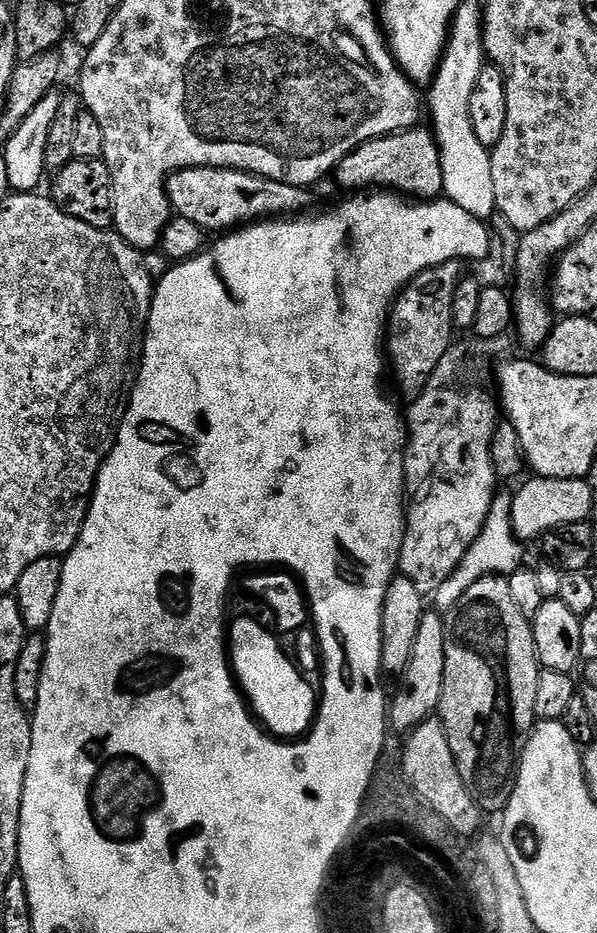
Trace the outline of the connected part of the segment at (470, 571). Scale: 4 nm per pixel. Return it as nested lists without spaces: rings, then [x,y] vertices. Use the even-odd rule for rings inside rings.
[[[503,494],[493,496],[490,514],[486,518],[478,538],[466,550],[458,570],[454,570],[454,574],[450,574],[450,578],[446,578],[446,582],[442,582],[442,586],[438,586],[438,590],[434,594],[437,604],[435,607],[440,610],[455,608],[456,603],[462,598],[462,594],[466,594],[466,590],[470,590],[470,586],[474,586],[474,582],[478,582],[478,578],[487,576],[508,578],[517,568],[521,567],[523,560],[520,559],[524,556],[524,548],[525,545],[517,540],[516,533],[512,530],[509,497],[507,495],[504,497]]]

